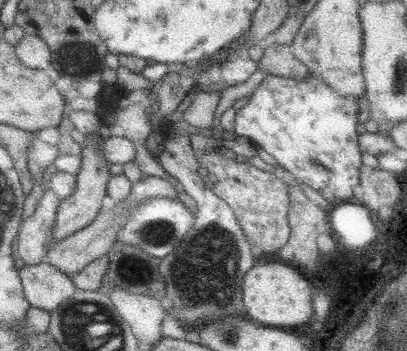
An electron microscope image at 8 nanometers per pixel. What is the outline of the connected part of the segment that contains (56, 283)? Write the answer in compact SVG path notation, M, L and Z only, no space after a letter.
M42 261L24 266L18 271L26 300L31 307L51 312L61 302L72 297L77 290L73 279L66 272Z

